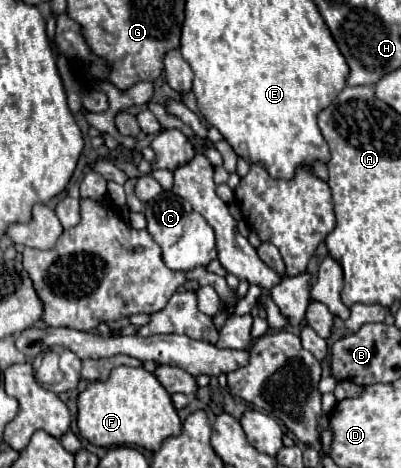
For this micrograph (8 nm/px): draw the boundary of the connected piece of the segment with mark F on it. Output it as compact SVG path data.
M117 367L107 381L89 383L77 397L77 425L81 437L97 447L137 445L157 451L161 441L181 433L181 421L165 387L143 367Z

